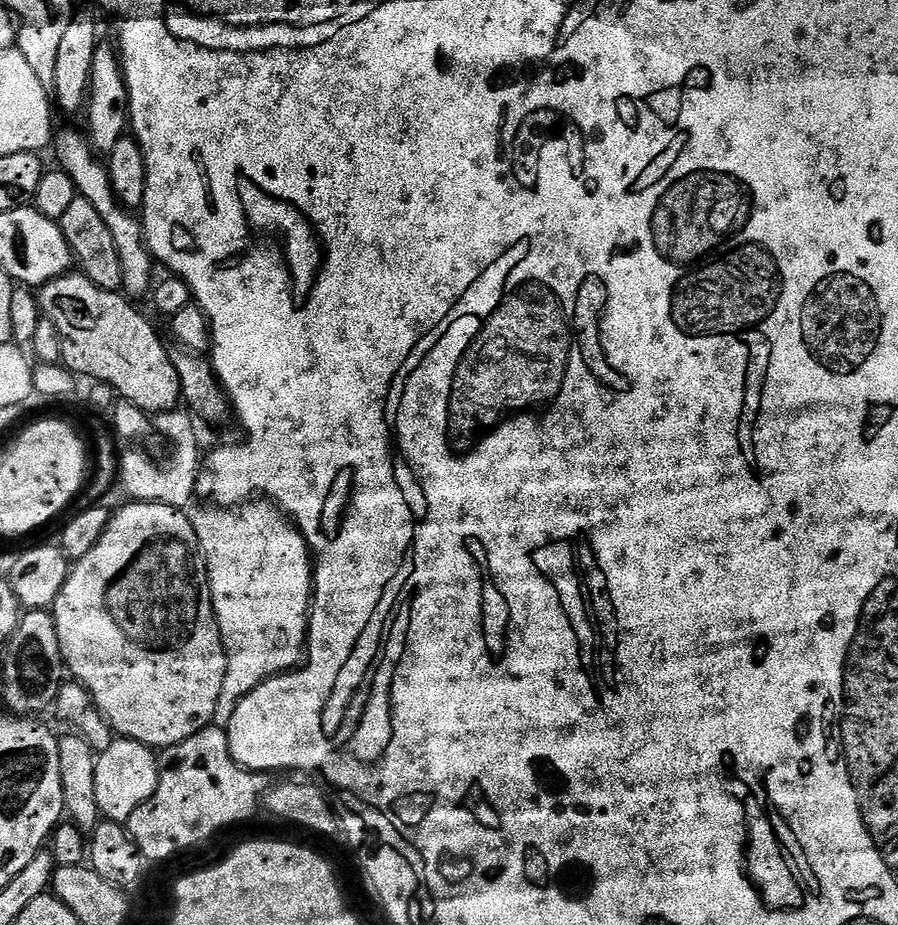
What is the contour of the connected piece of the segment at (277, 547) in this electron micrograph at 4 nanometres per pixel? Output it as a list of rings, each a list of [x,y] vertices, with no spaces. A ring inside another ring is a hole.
[[[256,498],[247,506],[234,508],[200,507],[204,508],[191,513],[190,519],[206,562],[214,614],[228,659],[226,678],[222,682],[222,694],[218,694],[212,724],[227,729],[230,718],[234,718],[236,704],[242,697],[253,692],[263,680],[282,672],[291,672],[301,663],[308,643],[314,557],[300,529],[267,499]]]

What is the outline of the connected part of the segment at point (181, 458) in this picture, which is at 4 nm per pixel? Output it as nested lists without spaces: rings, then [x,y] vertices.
[[[182,408],[157,415],[154,422],[155,431],[170,440],[174,448],[169,464],[158,466],[146,453],[138,450],[128,452],[126,450],[121,455],[118,482],[121,489],[124,488],[125,492],[130,495],[128,497],[136,502],[159,503],[181,510],[187,509],[186,506],[195,499],[197,474],[202,467],[194,423],[196,422],[192,414]]]

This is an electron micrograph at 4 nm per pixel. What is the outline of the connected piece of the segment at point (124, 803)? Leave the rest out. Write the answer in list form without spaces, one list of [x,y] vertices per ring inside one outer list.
[[[123,738],[113,739],[110,750],[99,753],[96,758],[96,769],[94,770],[94,787],[98,790],[98,806],[103,819],[117,822],[127,822],[130,814],[138,810],[158,790],[158,782],[162,771],[162,764],[156,761],[157,753],[147,748],[142,742],[134,742]]]

